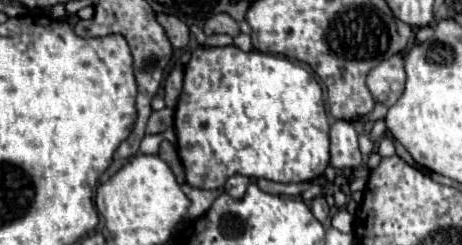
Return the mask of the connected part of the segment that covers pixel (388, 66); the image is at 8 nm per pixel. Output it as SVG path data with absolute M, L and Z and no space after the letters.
M391 56L391 60L383 60L367 74L367 88L375 102L385 106L395 104L405 88L405 70L401 56Z

